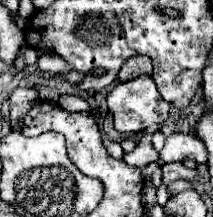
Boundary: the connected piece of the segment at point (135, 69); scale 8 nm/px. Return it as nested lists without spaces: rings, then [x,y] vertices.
[[[132,56],[126,60],[126,64],[122,66],[118,80],[120,82],[128,82],[140,74],[152,74],[152,60],[148,60],[148,56]]]

